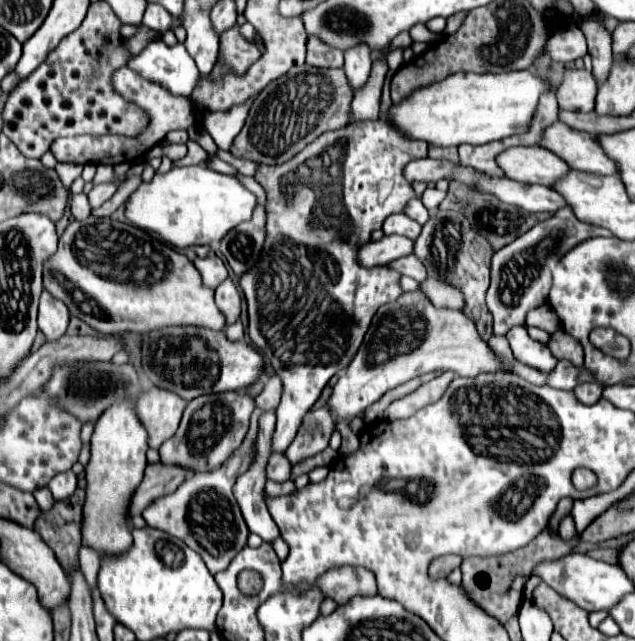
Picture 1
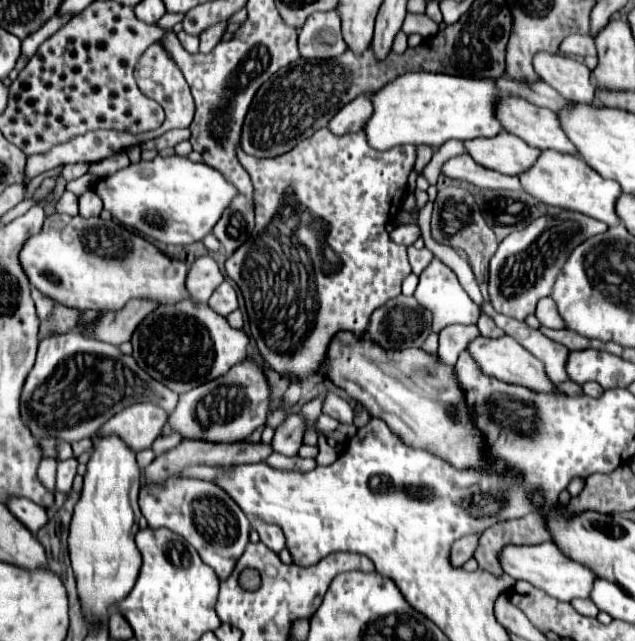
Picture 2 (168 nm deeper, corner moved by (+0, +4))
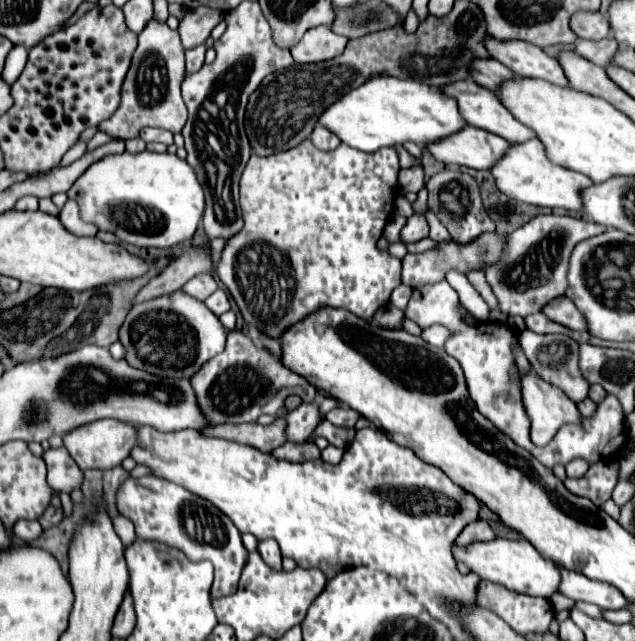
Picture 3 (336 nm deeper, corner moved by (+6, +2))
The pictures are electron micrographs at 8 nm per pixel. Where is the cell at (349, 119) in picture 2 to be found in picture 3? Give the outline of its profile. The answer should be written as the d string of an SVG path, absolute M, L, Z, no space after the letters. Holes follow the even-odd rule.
M316 126L316 128L314 128L310 140L312 140L312 144L314 144L316 148L320 148L320 150L324 150L324 152L334 150L334 148L340 144L340 140L338 140L330 130L326 130L326 128L322 128L322 126Z

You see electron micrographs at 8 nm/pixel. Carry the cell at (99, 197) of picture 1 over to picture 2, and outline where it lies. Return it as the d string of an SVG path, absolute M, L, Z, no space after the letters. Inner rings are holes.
M90 190L80 196L80 216L90 218L90 216L98 216L100 212L102 212L102 200L98 198L98 194Z

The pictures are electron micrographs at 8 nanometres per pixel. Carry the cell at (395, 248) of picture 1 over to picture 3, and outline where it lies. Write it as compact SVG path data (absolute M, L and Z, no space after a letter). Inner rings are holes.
M414 214L414 216L408 218L408 222L406 222L404 230L402 230L402 240L404 242L418 242L418 240L428 236L428 230L430 230L428 220L424 216Z

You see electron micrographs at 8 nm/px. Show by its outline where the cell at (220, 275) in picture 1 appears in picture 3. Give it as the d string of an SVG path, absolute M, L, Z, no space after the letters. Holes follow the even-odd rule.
M198 274L198 276L194 276L192 280L188 280L188 282L182 286L182 290L184 290L186 294L194 296L194 298L200 300L200 302L204 302L216 288L218 288L218 282L216 282L214 276L210 276L210 274Z

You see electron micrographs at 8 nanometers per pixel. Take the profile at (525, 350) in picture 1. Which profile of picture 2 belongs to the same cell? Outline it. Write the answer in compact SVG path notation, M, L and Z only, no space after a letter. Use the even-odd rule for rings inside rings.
M484 304L484 312L488 316L492 316L494 322L508 336L512 336L516 342L520 342L528 352L532 352L544 364L546 376L552 382L564 382L564 380L568 380L568 376L564 372L564 366L566 366L566 358L568 358L570 350L566 346L550 340L540 330L530 328L526 322L518 322L514 318L506 318L506 316L494 312L494 308L490 304Z

